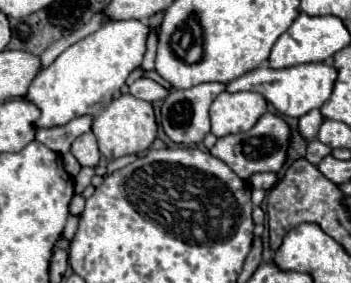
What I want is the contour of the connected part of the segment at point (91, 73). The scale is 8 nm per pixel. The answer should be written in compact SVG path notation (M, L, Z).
M108 19L96 33L60 53L58 59L50 67L44 67L28 87L26 99L42 111L36 127L66 125L80 115L98 115L112 101L112 95L122 89L128 75L140 69L148 35L150 27L144 21Z

